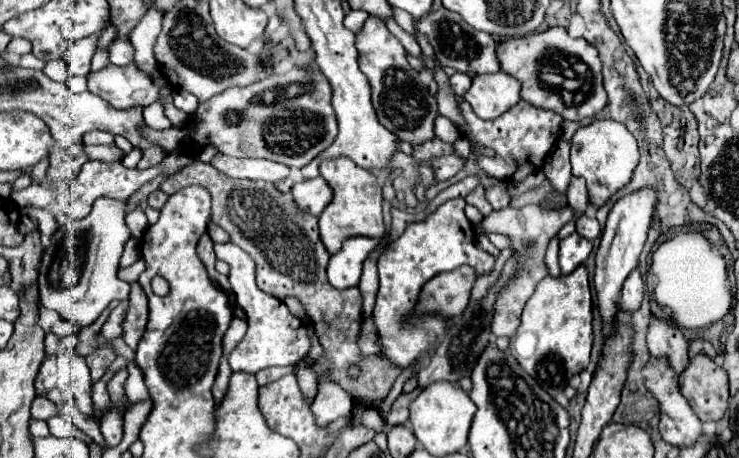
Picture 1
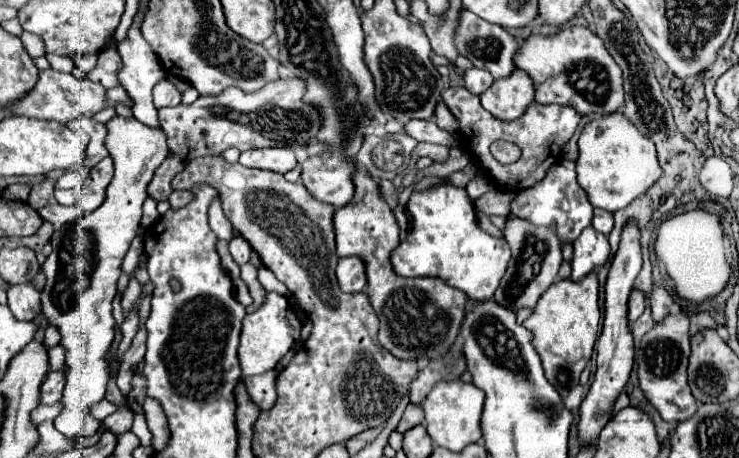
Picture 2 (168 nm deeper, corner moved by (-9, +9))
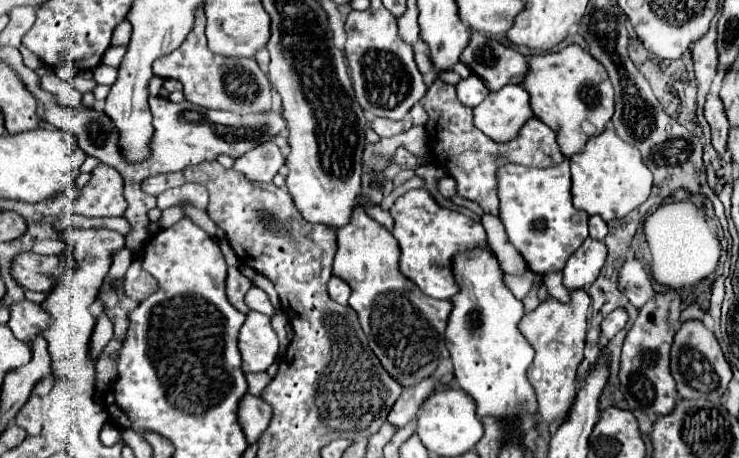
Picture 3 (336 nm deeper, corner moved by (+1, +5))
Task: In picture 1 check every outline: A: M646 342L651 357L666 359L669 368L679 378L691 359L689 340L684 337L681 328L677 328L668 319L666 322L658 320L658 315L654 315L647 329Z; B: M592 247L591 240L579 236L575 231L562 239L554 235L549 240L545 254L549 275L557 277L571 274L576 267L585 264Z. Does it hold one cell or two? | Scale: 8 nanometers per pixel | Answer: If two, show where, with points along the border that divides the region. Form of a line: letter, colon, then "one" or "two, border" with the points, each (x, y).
A: one
B: two, border (559, 239), (558, 265), (561, 274)

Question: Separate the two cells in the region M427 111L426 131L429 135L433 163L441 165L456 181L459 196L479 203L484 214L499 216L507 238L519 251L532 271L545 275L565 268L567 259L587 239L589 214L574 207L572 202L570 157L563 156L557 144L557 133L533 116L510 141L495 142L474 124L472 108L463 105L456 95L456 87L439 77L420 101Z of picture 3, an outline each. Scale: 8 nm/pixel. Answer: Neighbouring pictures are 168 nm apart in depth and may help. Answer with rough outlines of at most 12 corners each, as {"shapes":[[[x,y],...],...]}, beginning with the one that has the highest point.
{"shapes":[[[439,77],[420,102],[433,163],[458,195],[498,216],[497,172],[564,158],[536,116],[510,141],[477,129]],[[570,157],[508,164],[498,216],[535,273],[562,272],[587,239]]]}

